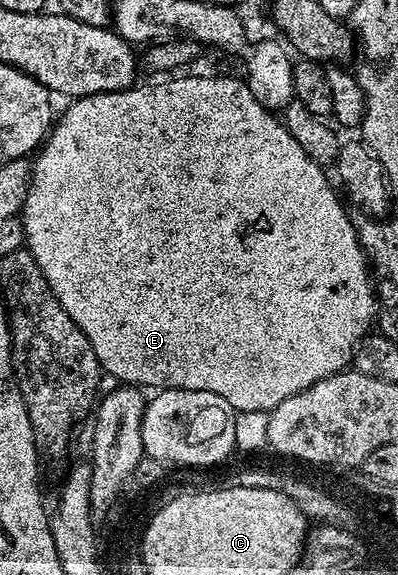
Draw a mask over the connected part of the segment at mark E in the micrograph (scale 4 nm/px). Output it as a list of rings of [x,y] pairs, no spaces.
[[[181,76],[158,81],[161,82],[158,86],[137,84],[128,90],[116,90],[110,94],[96,94],[95,96],[78,98],[70,101],[66,105],[69,107],[62,114],[60,111],[59,117],[54,121],[43,145],[36,151],[35,157],[32,159],[33,174],[29,177],[27,196],[19,215],[25,229],[24,249],[29,251],[35,264],[39,264],[39,272],[43,272],[51,292],[55,292],[55,300],[59,300],[59,304],[63,304],[63,312],[67,312],[67,316],[71,316],[71,320],[75,320],[75,324],[83,332],[83,336],[87,336],[102,371],[106,375],[117,378],[118,383],[138,388],[157,386],[153,388],[215,392],[215,396],[223,396],[223,400],[227,400],[227,404],[231,404],[231,408],[235,412],[259,412],[260,410],[268,412],[274,410],[283,400],[287,400],[287,396],[295,396],[299,392],[311,388],[311,384],[329,378],[332,374],[340,374],[352,363],[361,339],[370,333],[377,317],[379,303],[375,293],[375,282],[371,277],[371,267],[365,253],[361,250],[350,211],[345,211],[346,203],[343,201],[342,195],[340,193],[337,195],[333,191],[333,186],[329,183],[328,176],[325,175],[328,173],[318,162],[311,160],[311,156],[307,156],[307,152],[303,152],[303,148],[299,148],[295,136],[291,136],[284,121],[274,111],[266,109],[263,104],[259,104],[257,99],[250,97],[244,79],[239,78],[234,82],[231,78],[177,77]]]

